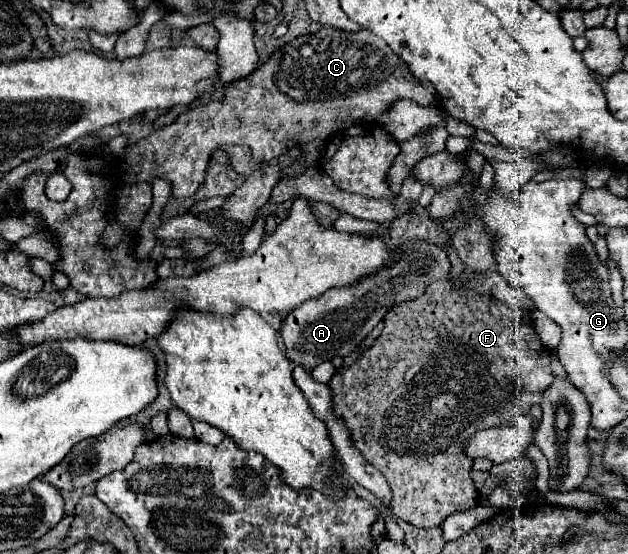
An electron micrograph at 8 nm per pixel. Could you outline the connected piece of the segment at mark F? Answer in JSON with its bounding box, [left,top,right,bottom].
[329,279,555,529]

